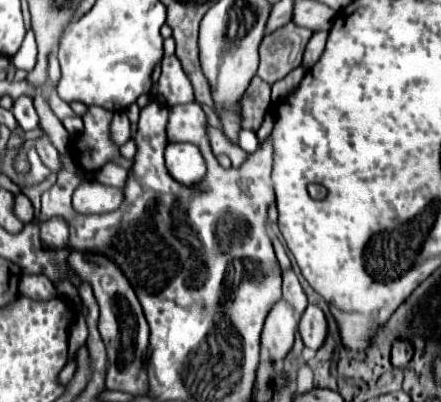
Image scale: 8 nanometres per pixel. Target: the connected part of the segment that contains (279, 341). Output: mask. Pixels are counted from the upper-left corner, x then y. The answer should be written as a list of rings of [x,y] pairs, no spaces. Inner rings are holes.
[[[280,301],[272,307],[260,335],[260,345],[268,353],[272,363],[284,359],[292,349],[296,325],[298,317],[294,315],[294,311],[290,311],[290,307],[286,307],[286,301]]]

